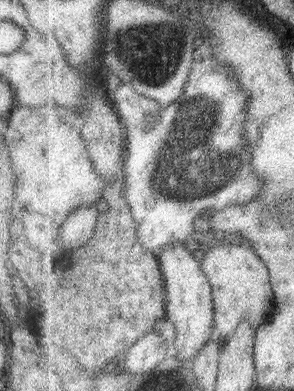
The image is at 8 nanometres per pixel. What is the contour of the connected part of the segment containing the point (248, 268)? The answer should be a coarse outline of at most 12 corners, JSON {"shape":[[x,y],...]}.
{"shape":[[206,244],[224,343],[273,314],[272,275],[248,244]]}

